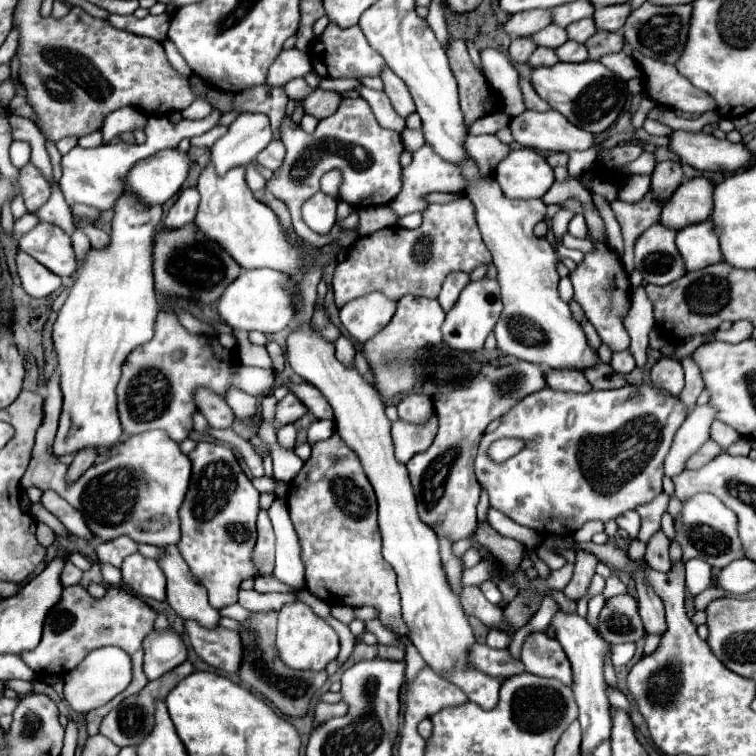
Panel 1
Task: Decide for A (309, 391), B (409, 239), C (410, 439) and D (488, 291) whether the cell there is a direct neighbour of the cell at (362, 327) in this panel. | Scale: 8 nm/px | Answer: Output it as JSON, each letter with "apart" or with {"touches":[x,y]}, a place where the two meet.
{"A":"apart","B":{"touches":[369,292]},"C":"apart","D":"apart"}

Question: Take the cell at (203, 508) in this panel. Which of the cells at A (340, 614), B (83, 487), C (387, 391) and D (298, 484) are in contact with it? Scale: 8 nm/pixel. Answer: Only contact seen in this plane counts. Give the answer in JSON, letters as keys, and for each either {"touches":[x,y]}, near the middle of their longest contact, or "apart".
{"A":"apart","B":{"touches":[184,498]},"C":"apart","D":"apart"}

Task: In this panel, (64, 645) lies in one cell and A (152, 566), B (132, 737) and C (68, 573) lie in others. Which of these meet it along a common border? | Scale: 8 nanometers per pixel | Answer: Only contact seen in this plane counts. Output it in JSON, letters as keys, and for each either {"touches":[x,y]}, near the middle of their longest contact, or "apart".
{"A":{"touches":[139,596]},"B":{"touches":[119,704]},"C":{"touches":[70,585]}}

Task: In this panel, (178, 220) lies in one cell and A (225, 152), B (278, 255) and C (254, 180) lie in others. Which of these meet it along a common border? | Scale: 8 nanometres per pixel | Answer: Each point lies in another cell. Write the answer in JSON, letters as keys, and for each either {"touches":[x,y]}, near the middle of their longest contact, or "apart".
{"A":"apart","B":{"touches":[198,203]},"C":"apart"}

